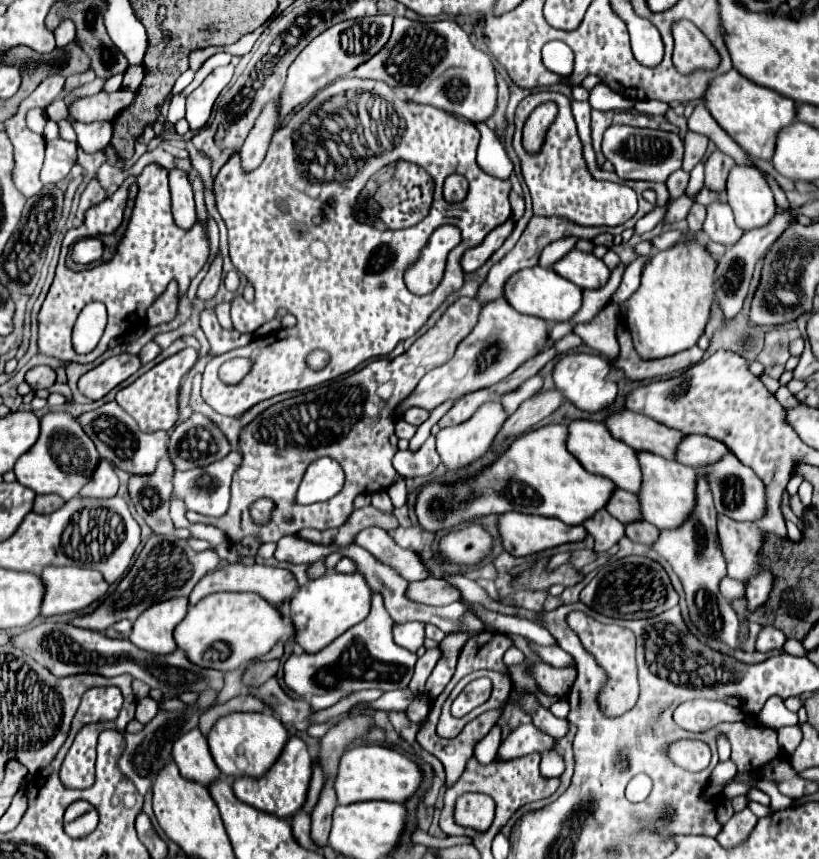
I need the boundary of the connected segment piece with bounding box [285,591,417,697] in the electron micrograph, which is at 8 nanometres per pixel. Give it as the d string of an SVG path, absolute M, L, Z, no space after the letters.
M373 591L371 611L369 615L337 637L331 645L321 649L319 653L301 653L291 655L285 663L285 683L301 697L325 695L331 689L345 689L345 691L361 691L361 689L381 689L393 691L403 689L409 685L413 677L413 667L417 661L415 653L401 649L391 637L393 621L385 611L381 593Z

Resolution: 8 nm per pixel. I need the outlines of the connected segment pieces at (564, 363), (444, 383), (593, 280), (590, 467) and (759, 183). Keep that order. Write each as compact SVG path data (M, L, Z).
M565 353L557 365L553 367L553 381L559 389L565 391L567 401L577 405L579 409L585 411L601 411L609 407L609 403L615 401L617 397L617 385L605 377L609 377L611 363L603 355L593 355L593 353Z
M505 299L489 301L481 307L479 323L469 333L469 337L465 337L465 341L461 341L453 359L449 363L429 371L419 381L415 391L405 401L401 401L401 405L395 409L393 417L401 419L403 413L411 407L421 407L421 409L433 411L437 405L441 405L447 399L459 399L465 393L489 387L489 385L505 379L507 375L511 375L521 363L525 363L535 353L539 353L545 347L545 343L547 343L547 323L545 321L541 321L539 317L529 317L529 315L517 313L509 303L505 303Z
M577 249L553 263L551 269L581 289L601 289L609 281L607 265L593 253L583 253Z
M575 419L575 421L569 423L567 429L569 429L567 451L573 453L573 457L577 461L581 461L581 465L585 465L587 471L611 479L617 487L621 487L625 491L637 493L637 489L641 487L641 471L639 471L639 465L637 465L635 449L613 439L613 435L607 431L607 427L601 421Z
M735 165L731 169L727 179L727 199L737 225L745 231L767 225L775 215L773 191L765 173L755 165Z

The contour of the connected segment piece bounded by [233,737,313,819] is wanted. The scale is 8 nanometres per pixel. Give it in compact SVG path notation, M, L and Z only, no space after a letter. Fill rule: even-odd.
M289 737L279 759L273 763L273 767L265 775L261 775L261 777L237 777L233 783L233 791L235 791L237 799L241 799L247 805L251 805L259 811L265 811L265 813L273 813L281 819L289 819L305 803L311 763L313 763L313 759L307 751L307 745L299 737Z

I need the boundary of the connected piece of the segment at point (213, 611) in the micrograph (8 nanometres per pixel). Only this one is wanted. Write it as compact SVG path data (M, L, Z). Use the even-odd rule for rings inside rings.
M215 593L189 607L185 619L175 627L173 635L177 647L185 651L187 659L193 665L205 669L221 669L225 673L269 653L279 639L293 639L293 633L293 625L289 621L285 623L277 609L263 601L263 597L257 597L253 593ZM215 643L225 643L229 647L227 659L221 659L221 655L217 655L219 651Z

